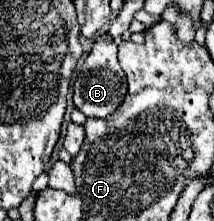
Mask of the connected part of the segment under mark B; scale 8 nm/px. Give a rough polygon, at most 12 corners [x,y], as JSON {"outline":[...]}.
{"outline":[[100,35],[74,79],[74,105],[106,119],[126,95],[116,43]]}

